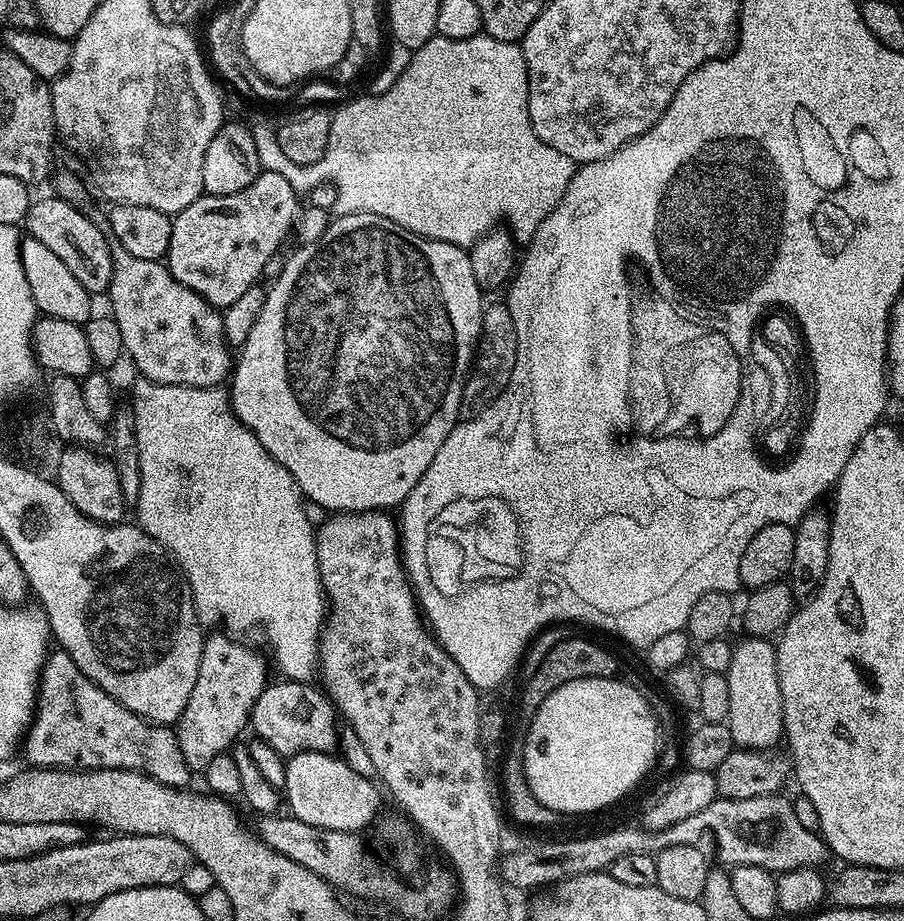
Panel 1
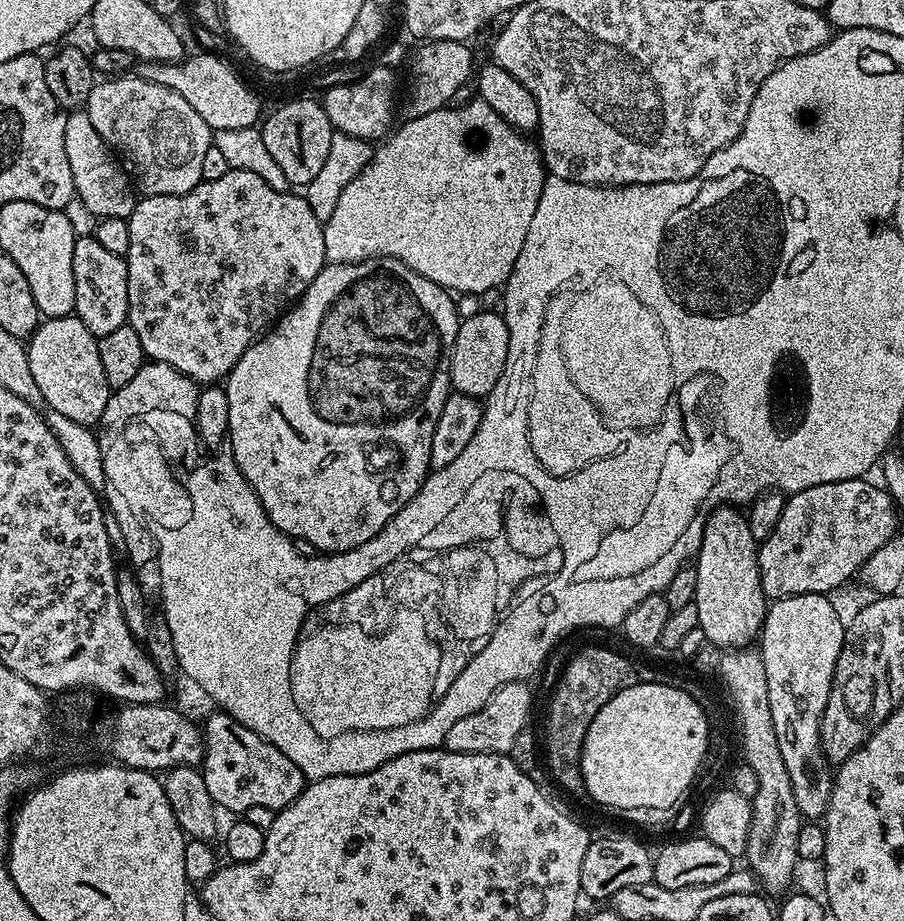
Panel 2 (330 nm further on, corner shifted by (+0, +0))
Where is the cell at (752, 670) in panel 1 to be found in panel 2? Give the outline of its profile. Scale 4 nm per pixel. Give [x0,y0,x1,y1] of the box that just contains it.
[694,506,766,650]

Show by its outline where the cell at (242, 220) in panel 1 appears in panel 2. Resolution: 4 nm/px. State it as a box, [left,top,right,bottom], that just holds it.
[128,168,327,386]

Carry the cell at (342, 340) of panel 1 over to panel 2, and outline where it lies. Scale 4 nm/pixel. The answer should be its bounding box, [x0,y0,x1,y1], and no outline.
[226,256,462,554]

